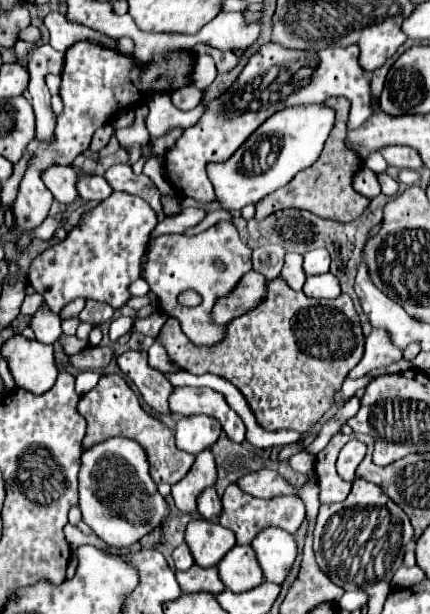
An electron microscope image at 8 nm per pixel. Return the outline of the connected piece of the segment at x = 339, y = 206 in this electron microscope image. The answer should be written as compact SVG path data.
M333 97L327 103L329 103L329 107L333 107L337 111L337 121L335 121L335 127L333 127L329 139L325 141L321 157L317 159L317 163L313 167L297 173L291 179L291 183L273 191L273 195L267 195L265 199L261 199L261 203L257 203L255 219L261 221L261 219L265 219L267 215L271 215L279 209L295 207L295 209L305 209L305 211L311 211L315 215L321 215L325 219L335 219L335 221L341 221L341 223L347 223L351 219L357 219L367 209L367 205L371 203L369 197L359 195L351 185L353 175L361 169L361 159L345 147L345 135L347 135L345 99L343 97Z

